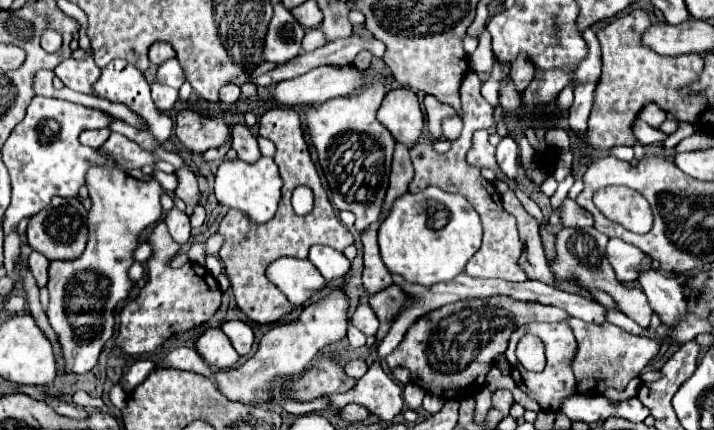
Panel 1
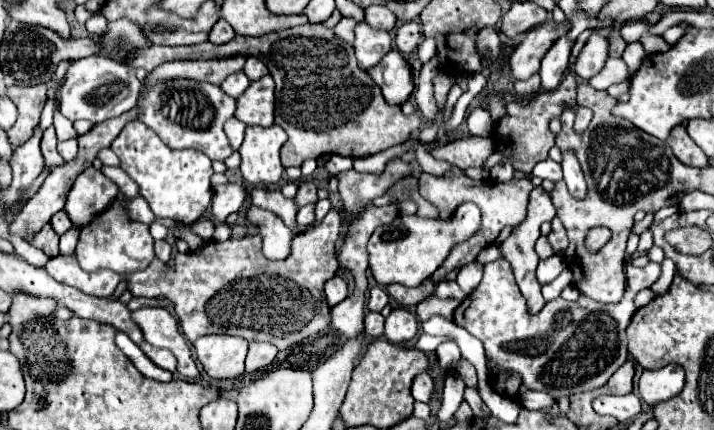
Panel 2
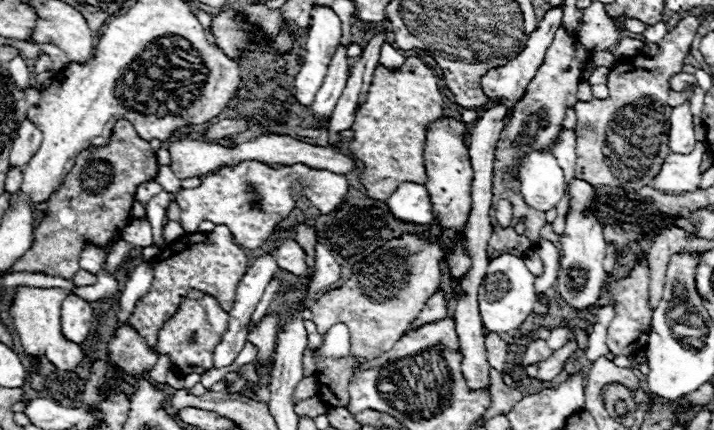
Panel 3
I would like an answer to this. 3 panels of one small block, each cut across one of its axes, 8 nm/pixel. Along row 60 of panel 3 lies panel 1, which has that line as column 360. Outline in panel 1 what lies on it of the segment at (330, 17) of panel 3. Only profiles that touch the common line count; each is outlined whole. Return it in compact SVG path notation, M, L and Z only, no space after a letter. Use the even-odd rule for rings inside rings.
M360 304L360 306L354 310L350 322L352 322L352 326L356 326L358 330L362 330L366 336L376 336L378 326L380 326L380 322L378 322L374 310L370 308L370 304Z

